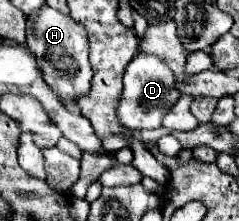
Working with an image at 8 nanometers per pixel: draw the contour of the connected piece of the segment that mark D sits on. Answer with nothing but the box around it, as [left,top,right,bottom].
[117,52,181,132]

